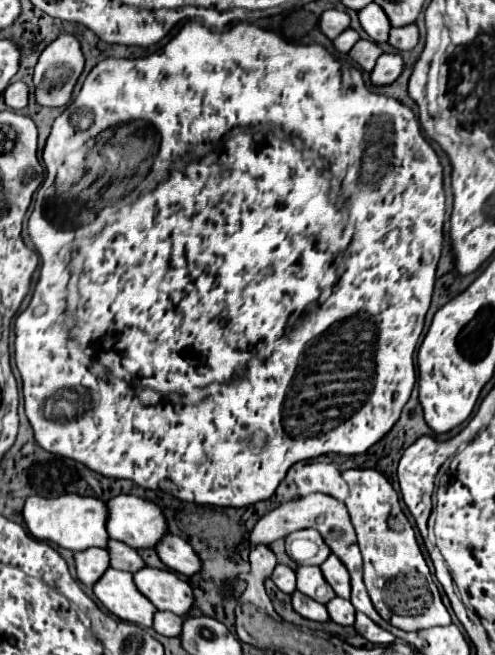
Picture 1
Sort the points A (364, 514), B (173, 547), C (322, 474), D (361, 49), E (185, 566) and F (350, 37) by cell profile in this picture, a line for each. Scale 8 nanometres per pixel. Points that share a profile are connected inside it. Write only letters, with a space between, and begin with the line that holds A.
A
B E
C
D
F

